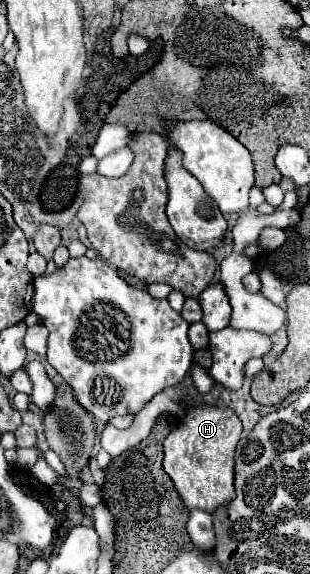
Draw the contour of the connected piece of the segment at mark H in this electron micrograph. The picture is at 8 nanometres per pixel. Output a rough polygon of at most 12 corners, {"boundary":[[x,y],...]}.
{"boundary":[[192,408],[164,440],[188,510],[234,500],[234,410]]}

